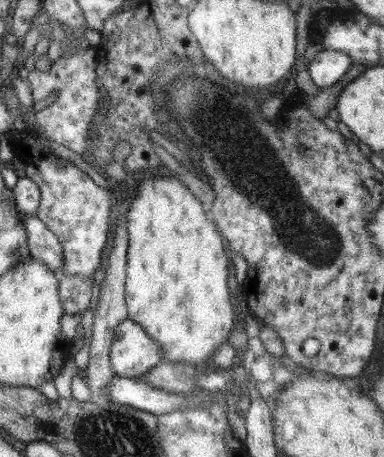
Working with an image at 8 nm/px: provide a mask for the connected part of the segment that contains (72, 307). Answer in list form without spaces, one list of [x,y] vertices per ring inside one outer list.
[[[56,271],[59,301],[64,314],[81,313],[91,305],[92,283],[85,278]]]

